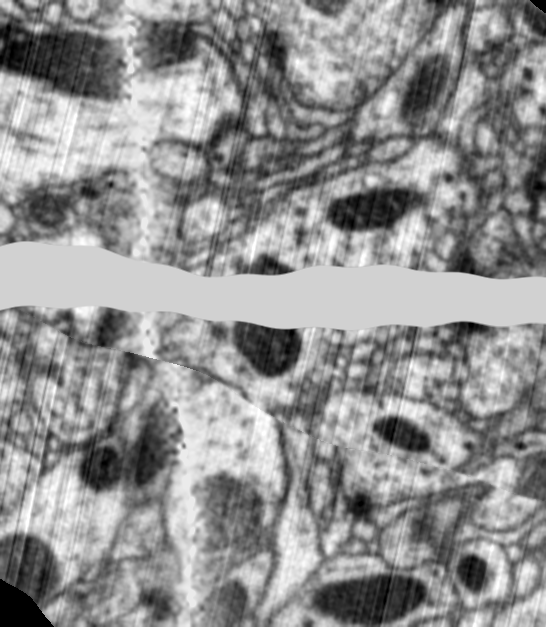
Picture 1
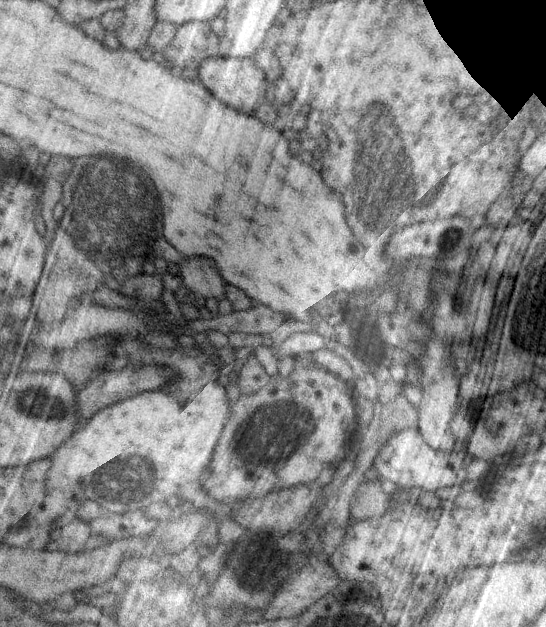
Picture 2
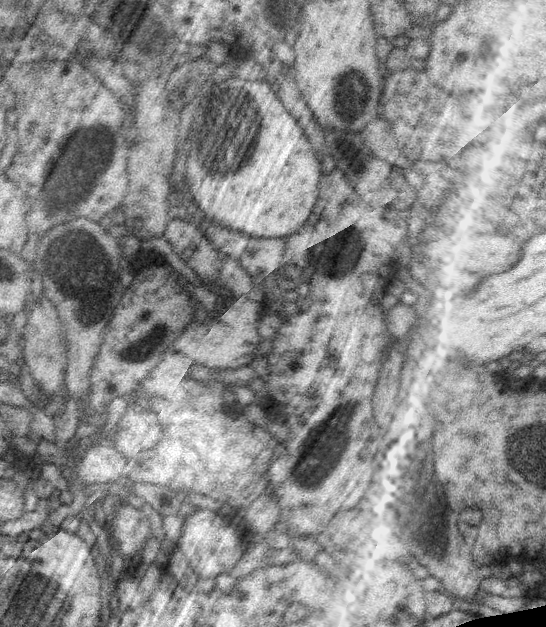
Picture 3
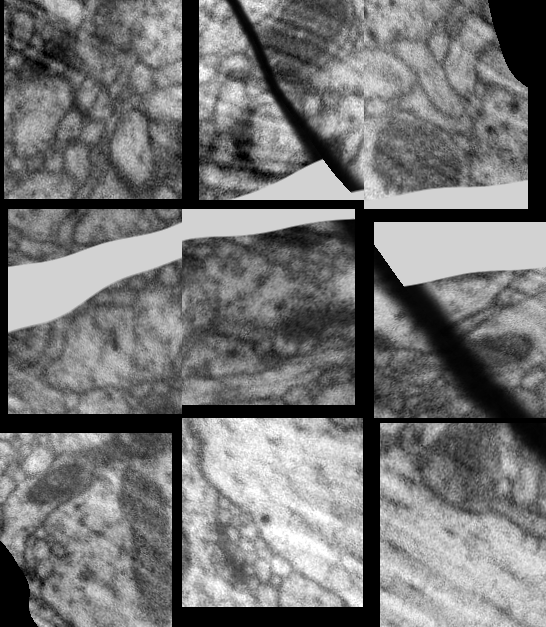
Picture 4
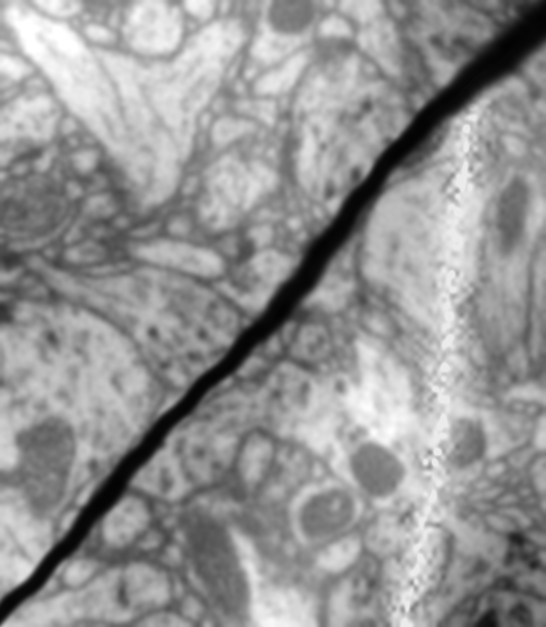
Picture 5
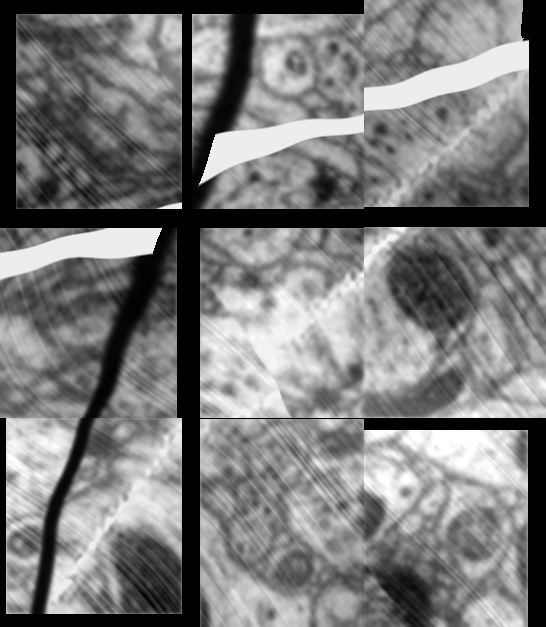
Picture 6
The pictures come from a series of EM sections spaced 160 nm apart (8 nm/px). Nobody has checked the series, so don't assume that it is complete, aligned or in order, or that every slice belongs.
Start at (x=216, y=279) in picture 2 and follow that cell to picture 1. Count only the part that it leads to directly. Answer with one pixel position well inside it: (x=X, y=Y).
(x=184, y=164)

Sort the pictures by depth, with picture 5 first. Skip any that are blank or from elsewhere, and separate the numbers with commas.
5, 6, 1, 3, 4, 2

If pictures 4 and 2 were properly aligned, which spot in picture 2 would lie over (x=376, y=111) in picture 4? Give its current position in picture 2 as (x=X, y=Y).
(x=158, y=499)

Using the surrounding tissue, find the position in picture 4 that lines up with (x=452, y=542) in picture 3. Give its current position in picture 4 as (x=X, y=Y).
(x=61, y=497)

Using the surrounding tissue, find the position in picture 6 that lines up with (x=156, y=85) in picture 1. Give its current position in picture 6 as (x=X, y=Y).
(x=151, y=517)

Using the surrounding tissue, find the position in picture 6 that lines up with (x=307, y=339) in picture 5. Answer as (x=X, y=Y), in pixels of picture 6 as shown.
(x=283, y=432)

